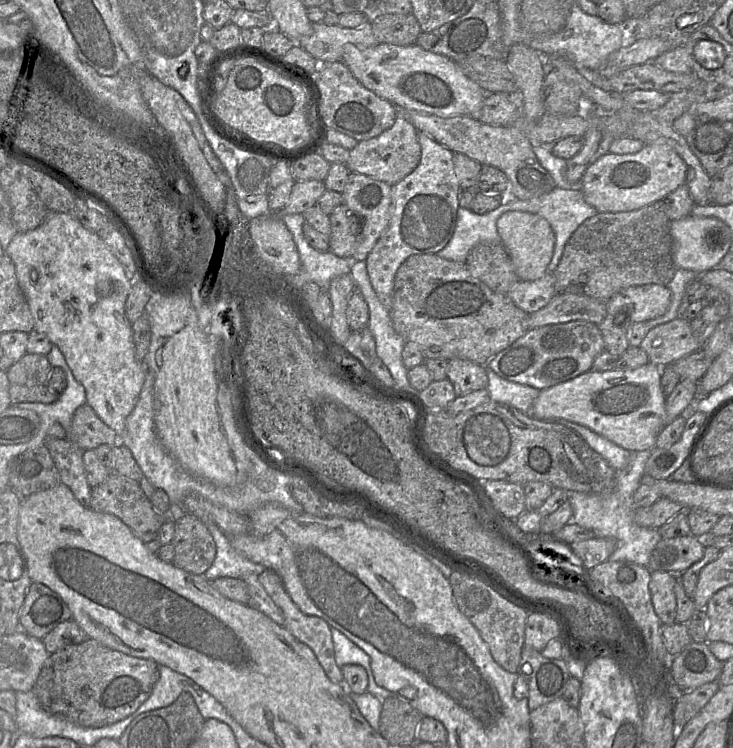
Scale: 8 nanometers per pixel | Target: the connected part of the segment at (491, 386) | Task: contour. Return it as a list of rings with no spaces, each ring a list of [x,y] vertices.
[[[487,368],[487,390],[490,400],[512,406],[526,415],[532,415],[532,408],[540,390],[508,381]]]

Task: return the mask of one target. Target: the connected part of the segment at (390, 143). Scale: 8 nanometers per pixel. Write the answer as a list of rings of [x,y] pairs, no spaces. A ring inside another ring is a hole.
[[[398,111],[396,120],[389,129],[376,137],[358,141],[349,151],[345,166],[350,172],[364,174],[393,186],[412,173],[420,162],[421,146],[418,142],[418,133],[405,114]]]

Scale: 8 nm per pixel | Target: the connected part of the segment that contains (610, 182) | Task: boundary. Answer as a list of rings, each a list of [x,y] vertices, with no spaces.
[[[645,144],[635,154],[607,153],[584,173],[581,189],[585,201],[599,213],[628,212],[661,201],[671,192],[686,185],[687,166],[668,145]]]

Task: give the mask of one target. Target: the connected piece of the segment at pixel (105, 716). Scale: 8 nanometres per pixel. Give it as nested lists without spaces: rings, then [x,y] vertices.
[[[87,638],[80,644],[67,645],[50,654],[33,688],[40,705],[49,713],[62,716],[86,728],[102,728],[117,723],[134,712],[147,700],[159,678],[155,661],[127,655]]]

